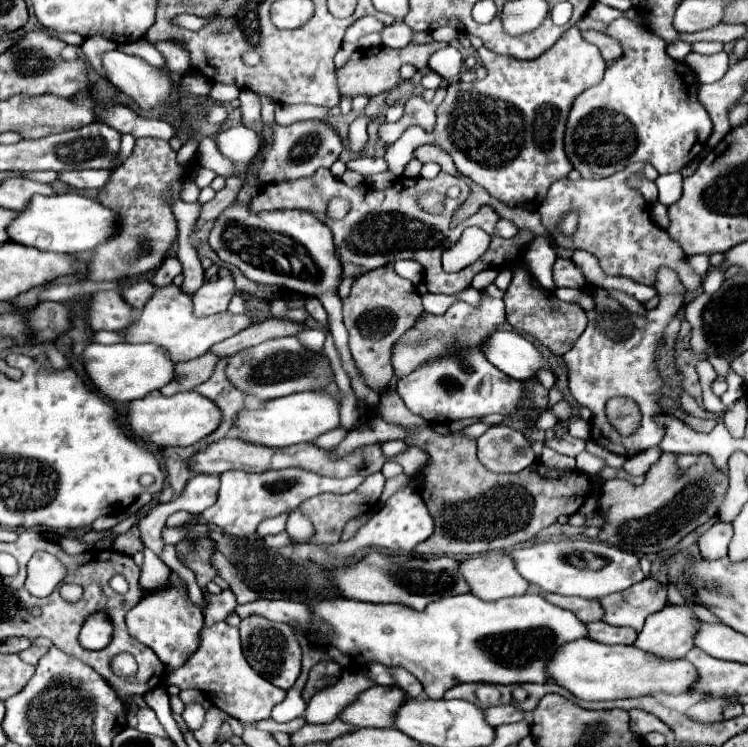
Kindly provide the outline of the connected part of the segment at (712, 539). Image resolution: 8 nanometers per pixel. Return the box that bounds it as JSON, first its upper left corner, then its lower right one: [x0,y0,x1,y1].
[698,522,732,560]

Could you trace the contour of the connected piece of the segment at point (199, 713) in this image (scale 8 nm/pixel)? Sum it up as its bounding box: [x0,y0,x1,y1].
[182,704,204,730]

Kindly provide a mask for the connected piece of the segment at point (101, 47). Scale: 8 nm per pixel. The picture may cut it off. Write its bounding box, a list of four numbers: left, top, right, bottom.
[82,36,116,78]

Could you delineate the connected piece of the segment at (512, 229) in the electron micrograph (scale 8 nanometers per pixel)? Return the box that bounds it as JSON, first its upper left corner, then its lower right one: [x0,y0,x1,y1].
[496,218,518,238]

